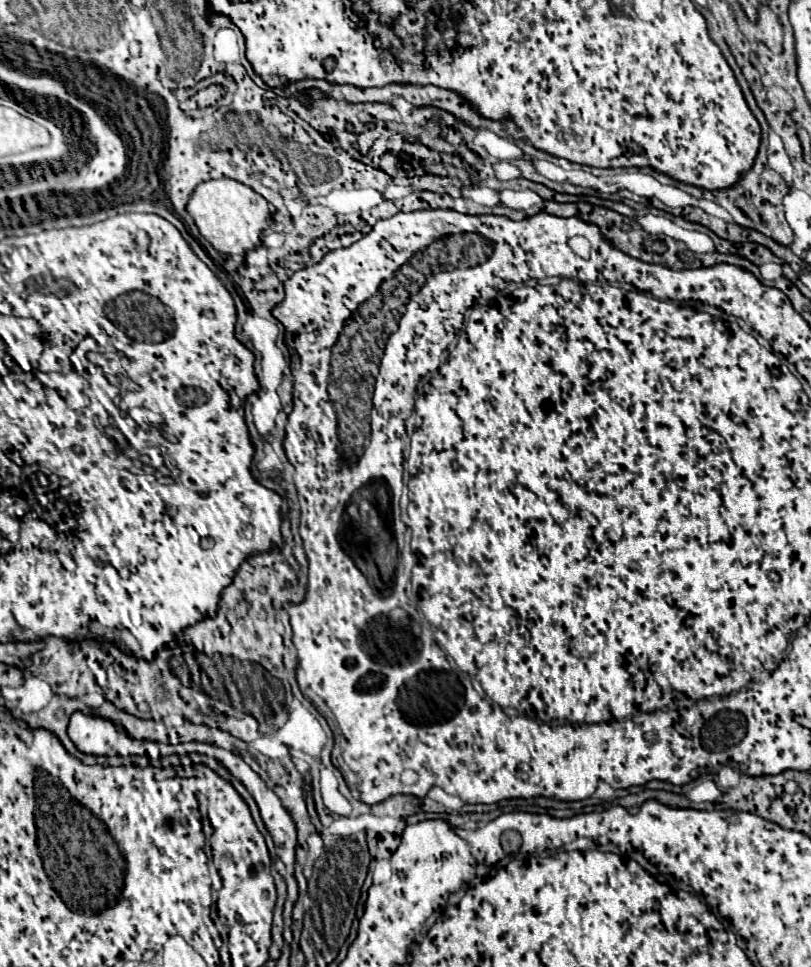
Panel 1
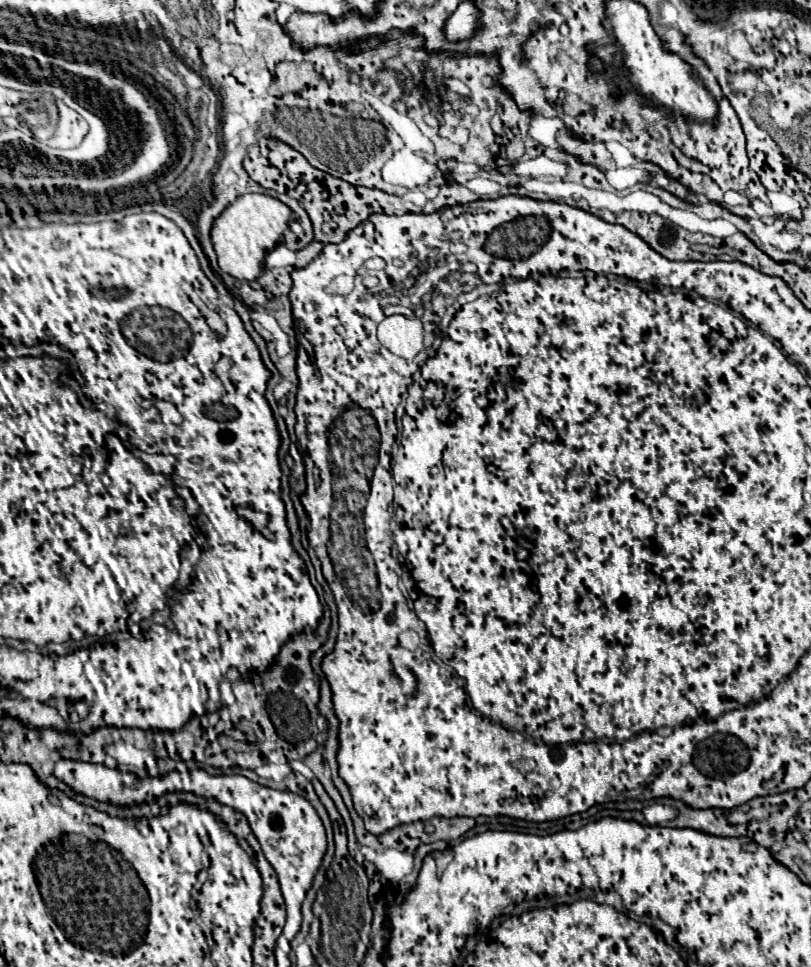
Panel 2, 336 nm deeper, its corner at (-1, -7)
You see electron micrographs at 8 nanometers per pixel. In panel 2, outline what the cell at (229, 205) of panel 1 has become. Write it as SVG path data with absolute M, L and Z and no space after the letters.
M266 194L238 196L212 224L212 244L218 254L218 266L238 280L256 280L262 272L264 256L278 242L288 228L292 212L288 206Z

